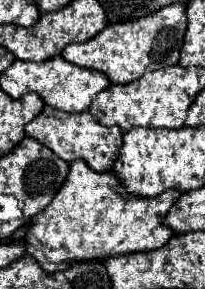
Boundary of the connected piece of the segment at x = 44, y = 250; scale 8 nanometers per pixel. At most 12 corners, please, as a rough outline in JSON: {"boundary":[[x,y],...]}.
{"boundary":[[75,160],[31,220],[47,272],[157,250],[175,188],[129,194]]}

